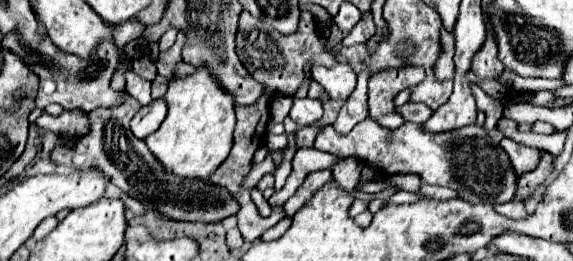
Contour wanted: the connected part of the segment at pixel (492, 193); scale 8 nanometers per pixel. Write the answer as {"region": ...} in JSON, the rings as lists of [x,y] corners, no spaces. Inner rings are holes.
{"region":[[[370,118],[358,122],[350,134],[338,136],[332,126],[322,126],[316,134],[314,148],[336,154],[336,156],[354,156],[362,162],[376,164],[388,176],[400,172],[416,172],[428,184],[448,186],[458,192],[470,204],[504,204],[510,202],[516,192],[516,172],[510,164],[508,154],[500,144],[496,144],[490,134],[480,126],[464,126],[452,132],[430,134],[424,132],[420,124],[406,122],[396,130],[386,130]]]}

